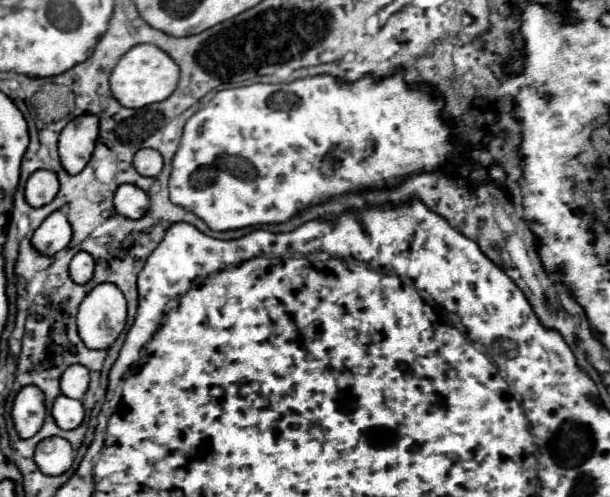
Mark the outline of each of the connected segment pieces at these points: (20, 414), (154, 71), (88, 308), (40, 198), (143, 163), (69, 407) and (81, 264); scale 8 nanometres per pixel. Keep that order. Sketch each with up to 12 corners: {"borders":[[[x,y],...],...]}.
{"borders":[[[22,387],[12,407],[20,437],[36,435],[44,425],[42,389]],[[132,47],[110,75],[124,107],[168,99],[180,67],[160,47]],[[96,285],[80,303],[78,333],[108,349],[126,325],[126,297]],[[34,171],[26,183],[32,207],[48,205],[60,189],[54,171]],[[140,149],[134,167],[144,177],[158,177],[162,155]],[[60,395],[52,415],[60,429],[84,421],[82,401]],[[84,251],[70,263],[72,281],[84,285],[94,275],[94,259]]]}

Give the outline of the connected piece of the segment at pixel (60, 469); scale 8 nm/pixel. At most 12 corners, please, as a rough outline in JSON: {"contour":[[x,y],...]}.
{"contour":[[62,437],[38,443],[34,461],[44,475],[62,475],[74,449]]}

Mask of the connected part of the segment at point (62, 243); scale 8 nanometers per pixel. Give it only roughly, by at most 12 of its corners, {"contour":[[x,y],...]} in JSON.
{"contour":[[54,211],[34,231],[32,243],[40,253],[56,255],[68,247],[72,225]]}

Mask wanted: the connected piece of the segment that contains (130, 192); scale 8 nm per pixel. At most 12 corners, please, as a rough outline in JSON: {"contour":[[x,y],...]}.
{"contour":[[120,185],[114,207],[128,219],[142,219],[150,197],[136,185]]}

